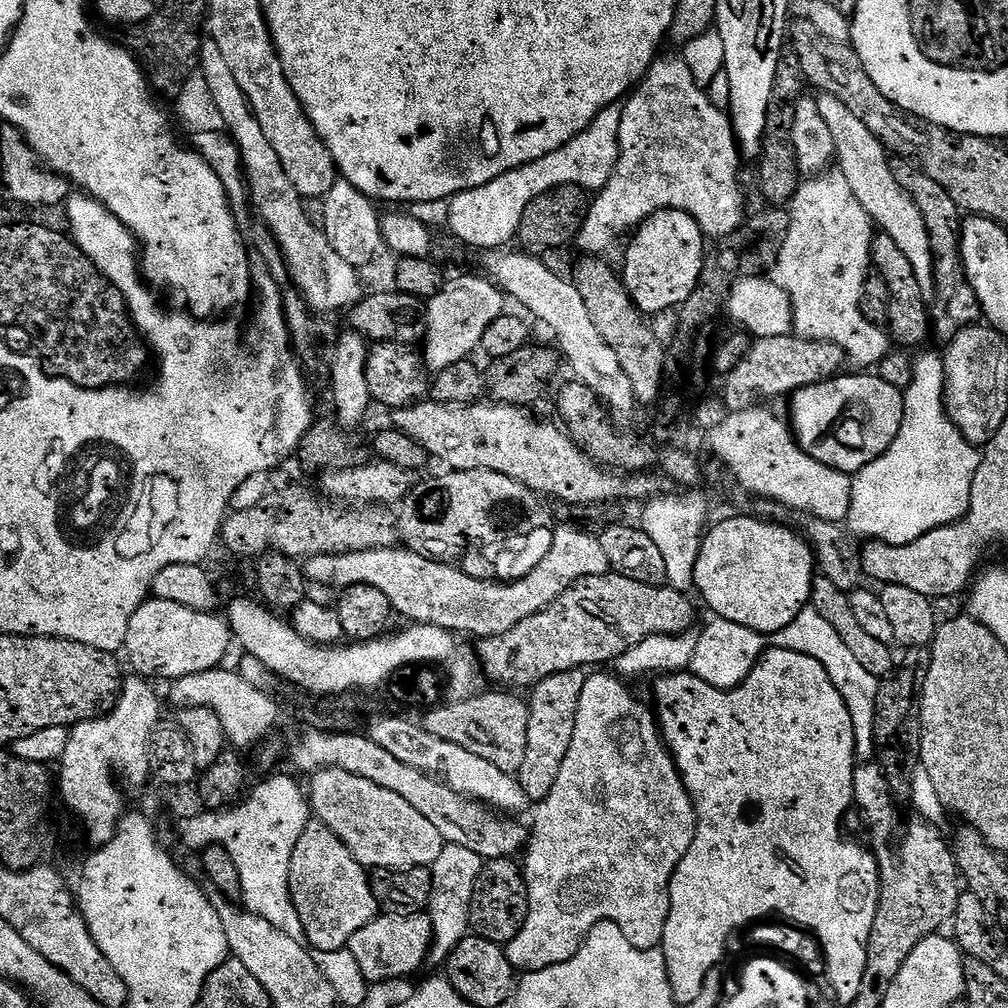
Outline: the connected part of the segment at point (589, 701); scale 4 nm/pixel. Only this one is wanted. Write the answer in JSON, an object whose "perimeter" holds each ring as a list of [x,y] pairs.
{"perimeter":[[[589,675],[585,679],[582,698],[578,698],[578,708],[574,718],[574,736],[570,738],[570,748],[566,750],[566,758],[558,770],[558,776],[554,778],[554,786],[550,794],[546,794],[546,798],[535,805],[536,821],[530,824],[530,835],[526,851],[523,853],[524,860],[522,859],[524,881],[528,887],[528,913],[522,930],[518,930],[518,934],[506,945],[508,961],[512,963],[513,968],[524,974],[537,972],[569,960],[580,949],[590,929],[603,920],[614,922],[618,930],[626,934],[626,938],[635,948],[642,950],[660,948],[664,942],[666,918],[670,914],[672,875],[678,862],[682,862],[686,850],[690,850],[690,842],[694,842],[696,808],[692,805],[692,795],[686,790],[680,771],[676,769],[676,762],[672,759],[672,754],[668,751],[668,746],[660,734],[658,717],[649,705],[647,708],[634,693],[628,692],[627,686],[624,685],[627,683],[623,679],[612,676]]]}

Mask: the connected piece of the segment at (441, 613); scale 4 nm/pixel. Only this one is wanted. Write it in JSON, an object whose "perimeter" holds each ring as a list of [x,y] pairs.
{"perimeter":[[[576,526],[571,527],[557,527],[551,533],[552,545],[549,546],[548,553],[521,580],[516,580],[513,584],[491,584],[488,580],[475,580],[472,577],[475,575],[463,567],[453,566],[448,562],[429,560],[427,556],[409,552],[400,546],[371,548],[361,552],[343,552],[337,556],[334,554],[310,556],[303,561],[302,569],[309,585],[321,584],[324,588],[336,588],[335,590],[343,590],[359,584],[374,586],[374,590],[378,590],[388,599],[393,613],[400,615],[401,612],[412,624],[429,624],[444,628],[453,634],[469,632],[470,635],[476,636],[475,638],[487,638],[502,634],[518,626],[522,618],[530,618],[530,614],[538,614],[542,609],[548,608],[550,602],[557,600],[574,582],[587,576],[608,575],[610,571],[608,559],[602,551],[599,539],[587,530],[581,530]]]}

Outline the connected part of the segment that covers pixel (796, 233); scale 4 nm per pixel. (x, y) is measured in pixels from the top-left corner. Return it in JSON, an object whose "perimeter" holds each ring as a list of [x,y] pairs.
{"perimeter":[[[825,170],[819,175],[813,175],[811,178],[805,179],[799,185],[795,196],[791,200],[791,222],[789,226],[789,234],[786,236],[785,244],[782,246],[781,253],[778,254],[777,262],[770,268],[770,279],[786,292],[792,303],[792,327],[795,335],[803,336],[805,340],[828,340],[832,344],[838,345],[844,351],[845,357],[849,361],[852,360],[857,364],[857,369],[868,370],[871,366],[879,365],[880,359],[887,356],[890,351],[890,337],[883,327],[866,322],[866,318],[862,318],[862,310],[860,309],[860,295],[862,294],[862,286],[864,280],[870,275],[870,261],[872,258],[872,238],[874,235],[874,221],[866,214],[866,210],[862,210],[862,206],[858,202],[858,198],[854,198],[854,194],[850,190],[850,186],[846,182],[846,178],[839,170]]]}

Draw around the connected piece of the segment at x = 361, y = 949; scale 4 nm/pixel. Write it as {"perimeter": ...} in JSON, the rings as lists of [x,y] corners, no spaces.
{"perimeter":[[[427,914],[419,916],[377,915],[358,934],[354,934],[347,942],[350,954],[358,961],[362,974],[369,985],[400,982],[411,972],[416,972],[429,957],[432,946],[432,917]]]}

